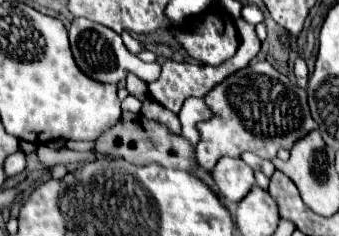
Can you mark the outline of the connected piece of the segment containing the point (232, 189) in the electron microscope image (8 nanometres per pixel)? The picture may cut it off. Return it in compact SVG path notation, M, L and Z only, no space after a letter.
M221 158L211 170L211 176L229 202L239 202L255 184L253 170L241 158Z

